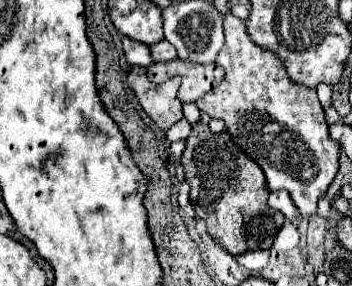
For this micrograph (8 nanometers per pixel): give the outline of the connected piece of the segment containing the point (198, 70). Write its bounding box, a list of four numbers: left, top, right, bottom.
[147,59,225,103]

